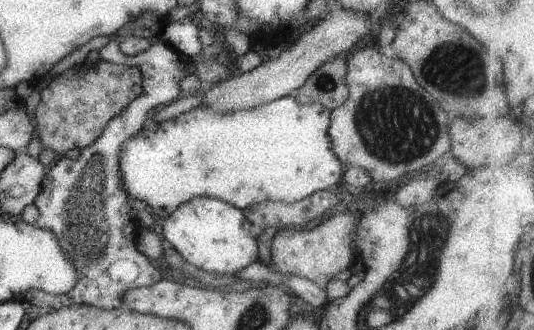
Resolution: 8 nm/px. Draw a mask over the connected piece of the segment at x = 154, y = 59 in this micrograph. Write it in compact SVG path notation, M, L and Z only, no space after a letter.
M159 38L150 41L150 46L143 52L126 56L119 49L116 40L109 40L101 49L97 50L101 60L112 64L124 66L137 66L142 73L142 85L140 94L133 98L115 117L112 117L101 130L101 135L89 145L79 150L76 159L59 157L58 160L45 172L41 180L40 191L34 197L33 205L37 208L37 217L31 225L36 228L49 230L54 233L57 243L65 254L66 260L70 261L77 272L76 284L65 293L48 294L33 288L22 291L17 301L23 295L23 301L31 301L35 307L43 307L49 311L55 311L69 306L93 306L100 310L110 310L113 307L120 307L120 295L128 289L144 288L159 280L159 271L149 263L147 258L137 251L134 239L139 231L137 222L129 214L131 203L126 196L125 190L120 186L121 180L118 176L118 153L120 145L125 138L134 136L134 133L143 127L145 115L155 105L163 105L177 97L180 92L177 83L186 75L186 61L178 52L170 47L168 43L162 42Z

